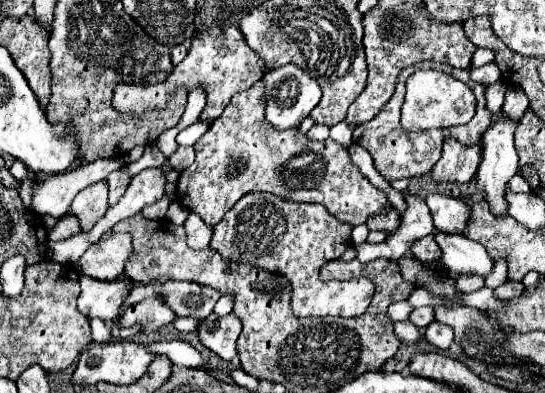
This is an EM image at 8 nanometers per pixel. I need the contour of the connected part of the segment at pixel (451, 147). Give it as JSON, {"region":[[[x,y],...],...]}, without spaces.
{"region":[[[447,138],[443,144],[443,156],[431,170],[431,180],[435,182],[455,182],[457,186],[467,184],[477,170],[481,160],[481,148],[463,146],[455,138]]]}

